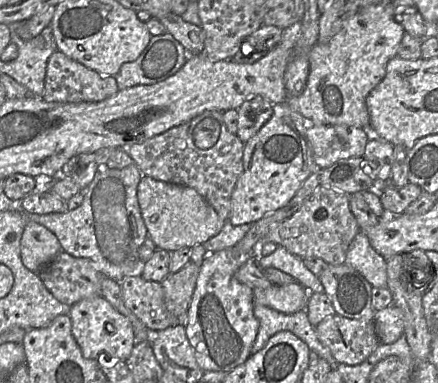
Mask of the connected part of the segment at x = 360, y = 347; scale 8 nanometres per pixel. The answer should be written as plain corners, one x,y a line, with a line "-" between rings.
337,313
322,320
315,330
334,359
350,366
366,361
381,344
373,321
351,319

